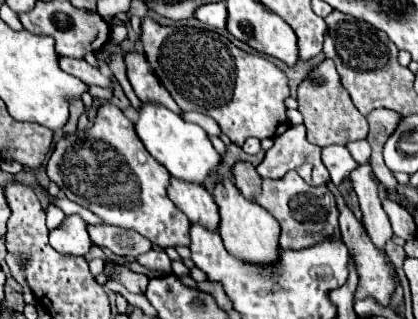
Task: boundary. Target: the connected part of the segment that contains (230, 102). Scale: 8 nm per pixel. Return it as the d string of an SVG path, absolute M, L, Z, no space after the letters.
M145 18L141 30L143 50L151 68L183 112L203 112L211 116L223 128L223 134L227 134L231 142L239 146L243 146L249 136L255 136L259 140L275 138L277 128L287 126L287 108L283 104L283 100L289 96L287 76L267 58L243 52L229 38L203 28L169 28L159 26L151 18Z

